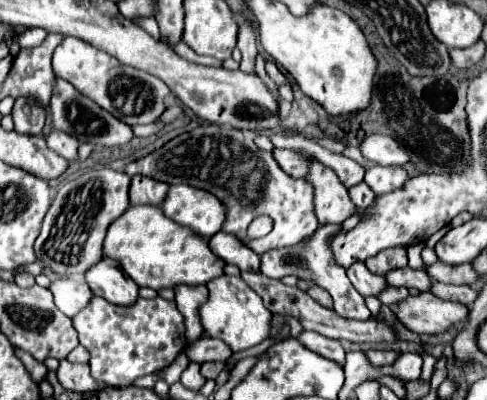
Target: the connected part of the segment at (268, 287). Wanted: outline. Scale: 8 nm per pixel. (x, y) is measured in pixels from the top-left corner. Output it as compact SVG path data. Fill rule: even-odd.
M242 273L242 279L248 283L250 289L254 289L264 299L264 305L270 312L278 313L284 317L292 316L300 319L303 329L312 329L324 337L346 339L352 343L396 343L398 341L398 335L392 329L392 325L388 325L382 319L372 317L368 321L356 321L356 319L340 317L340 315L336 315L334 309L322 307L304 291L300 291L296 287L288 287L280 279L270 279L262 273Z

